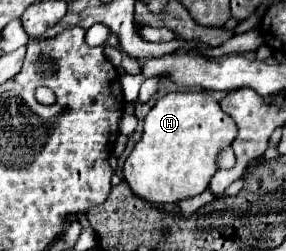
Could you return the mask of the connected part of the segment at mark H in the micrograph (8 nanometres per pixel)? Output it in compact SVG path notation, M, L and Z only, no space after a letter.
M171 92L157 98L143 122L143 136L123 164L123 180L131 192L147 204L175 204L205 192L211 176L217 172L217 156L237 138L235 120L205 92Z

